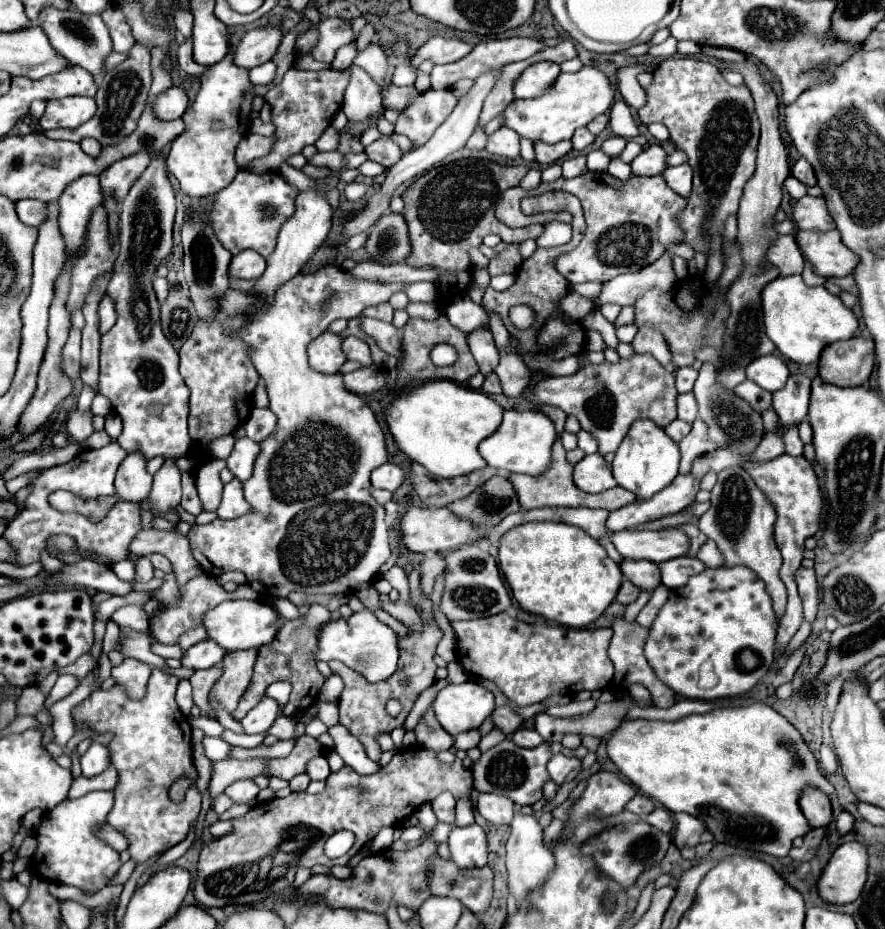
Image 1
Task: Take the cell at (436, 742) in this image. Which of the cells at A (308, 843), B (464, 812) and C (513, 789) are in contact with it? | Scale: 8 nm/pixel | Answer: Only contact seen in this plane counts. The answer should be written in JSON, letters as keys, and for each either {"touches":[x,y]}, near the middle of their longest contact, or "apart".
{"A":{"touches":[427,748]},"B":"apart","C":"apart"}

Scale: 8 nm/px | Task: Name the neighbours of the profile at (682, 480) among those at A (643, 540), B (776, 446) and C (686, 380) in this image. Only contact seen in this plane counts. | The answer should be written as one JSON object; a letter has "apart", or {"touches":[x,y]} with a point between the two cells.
{"A":{"touches":[620,530]},"B":"apart","C":"apart"}

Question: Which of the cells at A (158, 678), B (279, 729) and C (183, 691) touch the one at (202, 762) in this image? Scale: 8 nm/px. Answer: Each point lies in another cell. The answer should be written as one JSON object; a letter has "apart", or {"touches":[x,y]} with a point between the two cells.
{"A":{"touches":[194,762]},"B":"apart","C":"apart"}

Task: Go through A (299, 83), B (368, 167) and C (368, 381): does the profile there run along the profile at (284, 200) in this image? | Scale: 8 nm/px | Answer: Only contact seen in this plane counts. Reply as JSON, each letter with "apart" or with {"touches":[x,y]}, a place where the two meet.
{"A":{"touches":[261,172]},"B":"apart","C":"apart"}

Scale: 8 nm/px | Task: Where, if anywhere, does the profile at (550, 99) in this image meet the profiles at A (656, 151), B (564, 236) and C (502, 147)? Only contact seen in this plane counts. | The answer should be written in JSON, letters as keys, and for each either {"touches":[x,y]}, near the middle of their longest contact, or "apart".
{"A":"apart","B":"apart","C":{"touches":[511,130]}}

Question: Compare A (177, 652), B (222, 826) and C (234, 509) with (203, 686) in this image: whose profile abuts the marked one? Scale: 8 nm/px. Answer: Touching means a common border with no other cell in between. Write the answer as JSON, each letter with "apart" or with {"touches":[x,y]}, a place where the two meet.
{"A":"apart","B":"apart","C":"apart"}

